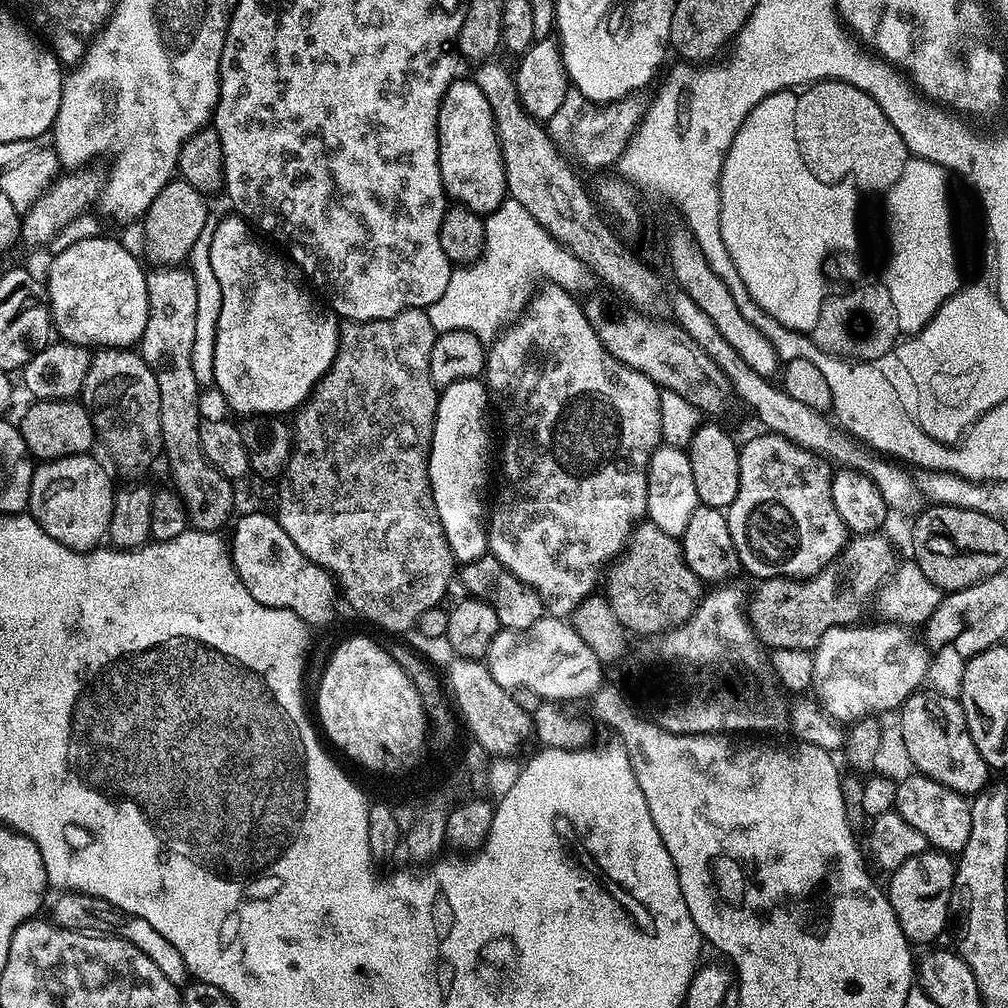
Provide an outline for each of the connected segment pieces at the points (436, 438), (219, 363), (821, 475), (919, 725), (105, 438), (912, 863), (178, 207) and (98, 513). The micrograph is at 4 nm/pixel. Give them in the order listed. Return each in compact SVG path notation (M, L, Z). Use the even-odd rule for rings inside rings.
M483 379L475 380L459 380L450 386L446 386L439 393L440 401L438 402L438 410L436 411L436 421L434 422L434 434L432 435L432 445L430 446L430 454L428 455L428 477L430 478L430 486L434 494L434 506L438 510L438 518L442 522L442 530L446 534L446 542L450 542L450 550L452 551L453 561L459 562L461 565L474 562L478 558L482 558L488 552L488 520L486 519L486 504L484 508L484 491L488 488L488 471L492 468L492 432L488 429L488 404L490 408L490 393Z
M227 215L217 219L210 238L210 267L218 277L218 286L222 286L222 310L216 327L212 379L215 387L220 387L225 402L234 411L241 412L241 417L276 418L284 414L280 412L291 413L299 409L312 392L312 387L326 374L326 370L330 370L338 350L341 321L321 301L320 305L307 287L304 289L296 281L297 273L283 255L267 252L256 241L257 233L244 217Z
M763 435L739 445L738 494L726 510L734 550L740 559L741 569L760 580L775 576L813 576L825 568L850 539L848 527L842 518L838 518L838 510L834 510L834 498L830 494L833 465L786 438Z
M936 690L924 691L913 692L898 712L902 738L907 742L909 752L915 754L912 757L913 769L950 786L955 792L981 792L984 785L989 783L990 769L970 738L959 699L947 694L939 696Z
M101 348L91 353L86 378L82 382L79 395L82 403L92 414L92 423L96 427L99 443L108 447L112 460L124 472L136 472L139 468L148 468L152 459L161 455L162 442L162 402L158 402L158 378L156 373L146 366L139 351L132 348Z
M929 850L902 862L895 872L891 873L889 884L886 884L888 901L890 906L894 906L894 914L902 926L902 930L908 935L909 941L917 945L924 944L927 940L936 940L944 932L944 927L949 927L950 913L950 894L954 886L954 874L956 873L956 860L949 853L939 850Z
M179 178L169 180L158 192L157 198L154 198L142 218L146 252L153 263L174 266L183 263L191 255L210 214L205 200L207 199L202 192Z
M95 455L63 456L57 460L45 460L37 463L32 469L32 481L30 482L30 498L27 511L54 538L54 542L62 542L75 552L89 551L105 539L110 526L110 514L114 506L114 483L108 477L108 472L95 460Z

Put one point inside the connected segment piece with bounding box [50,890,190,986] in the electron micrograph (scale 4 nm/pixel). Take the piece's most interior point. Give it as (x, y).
(79, 911)

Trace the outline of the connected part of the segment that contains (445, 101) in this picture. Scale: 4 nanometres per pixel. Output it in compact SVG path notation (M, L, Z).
M475 79L452 81L440 103L436 129L440 139L440 173L445 193L472 212L487 214L494 211L506 198L508 187L494 114L490 114L490 102L486 102L486 94L478 90Z

